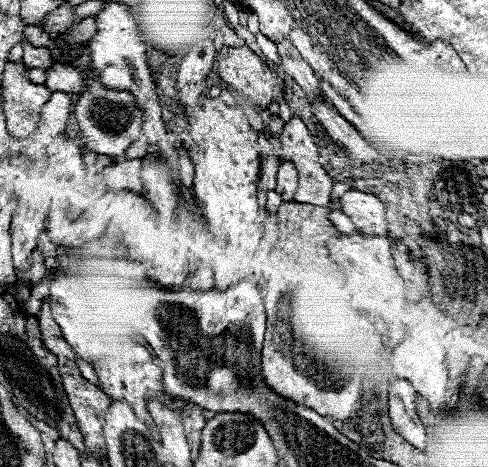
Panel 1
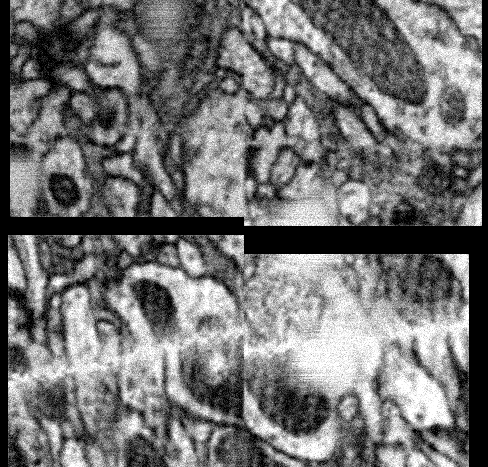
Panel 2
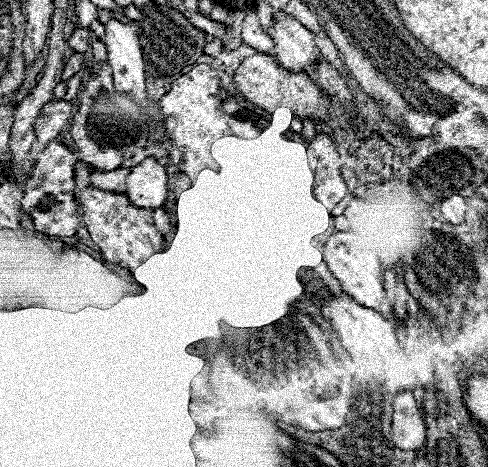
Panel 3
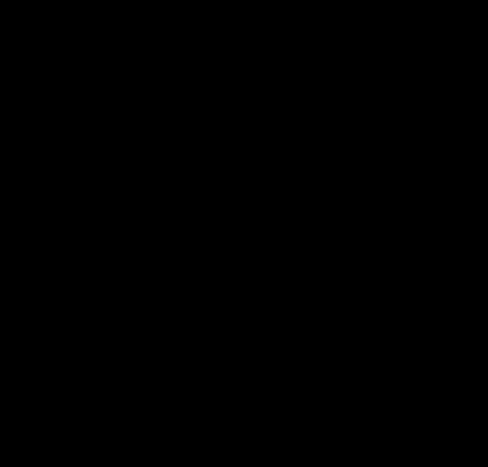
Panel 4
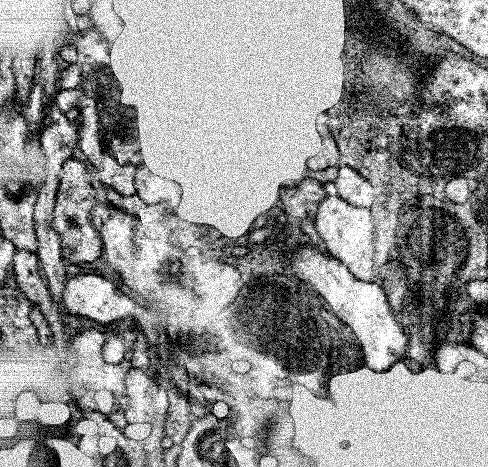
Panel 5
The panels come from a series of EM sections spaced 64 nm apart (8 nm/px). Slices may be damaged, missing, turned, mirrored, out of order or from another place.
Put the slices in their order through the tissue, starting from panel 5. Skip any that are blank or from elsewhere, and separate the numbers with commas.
5, 3, 1, 2

